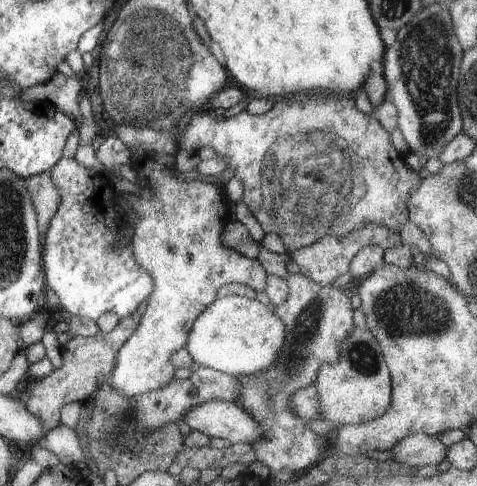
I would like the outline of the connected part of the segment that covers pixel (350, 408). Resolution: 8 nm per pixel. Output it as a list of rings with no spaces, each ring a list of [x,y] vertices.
[[[355,328],[339,346],[339,360],[337,366],[331,364],[323,364],[317,372],[317,378],[313,382],[313,386],[317,388],[319,394],[319,420],[327,420],[333,422],[335,426],[359,426],[365,422],[371,422],[375,418],[381,418],[387,408],[391,406],[391,374],[387,370],[387,364],[383,360],[381,348],[377,344],[377,340],[373,338],[371,332]]]

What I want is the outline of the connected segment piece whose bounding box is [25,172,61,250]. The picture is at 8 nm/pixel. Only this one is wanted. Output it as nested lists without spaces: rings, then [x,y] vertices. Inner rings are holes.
[[[37,174],[31,178],[25,178],[25,190],[29,192],[31,206],[37,214],[37,230],[39,230],[39,242],[41,250],[45,244],[45,234],[49,230],[49,220],[55,216],[55,210],[59,206],[59,190],[51,182],[51,174]]]

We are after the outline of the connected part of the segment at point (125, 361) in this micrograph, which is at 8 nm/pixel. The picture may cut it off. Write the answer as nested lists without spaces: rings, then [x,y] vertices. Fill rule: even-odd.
[[[195,108],[189,110],[187,114],[183,114],[179,126],[177,126],[177,134],[175,136],[167,136],[165,132],[157,132],[151,128],[133,128],[133,126],[115,126],[115,134],[117,138],[129,148],[131,152],[131,166],[137,170],[139,180],[135,182],[141,190],[147,188],[151,194],[155,194],[155,198],[139,198],[139,196],[117,196],[117,204],[119,210],[123,212],[123,216],[131,216],[135,218],[133,224],[133,232],[135,236],[131,238],[131,248],[135,254],[135,260],[151,274],[155,288],[147,298],[147,308],[145,314],[141,316],[139,328],[135,330],[135,334],[123,342],[123,346],[117,350],[115,354],[115,368],[107,378],[107,384],[121,396],[125,398],[135,398],[141,394],[149,394],[155,390],[165,388],[173,378],[177,368],[171,364],[171,354],[179,352],[185,342],[187,342],[187,332],[191,330],[195,318],[211,304],[217,300],[217,292],[221,286],[229,286],[229,284],[241,284],[241,286],[249,286],[255,292],[263,292],[265,290],[265,282],[267,282],[267,272],[261,268],[261,264],[257,260],[249,260],[245,256],[241,256],[239,252],[225,248],[221,244],[221,230],[223,226],[229,222],[229,206],[227,206],[227,196],[225,190],[217,190],[213,184],[203,182],[203,180],[177,180],[175,174],[175,156],[179,152],[179,134],[181,130],[187,126],[187,122],[191,120],[191,116],[195,114]]]

